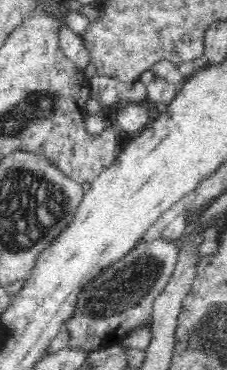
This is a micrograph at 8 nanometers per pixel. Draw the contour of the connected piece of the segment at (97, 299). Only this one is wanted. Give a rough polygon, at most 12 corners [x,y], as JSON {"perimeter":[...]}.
{"perimeter":[[140,237],[61,322],[88,354],[148,327],[179,242]]}

